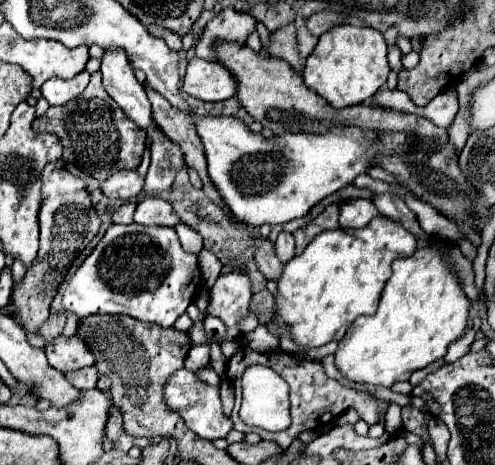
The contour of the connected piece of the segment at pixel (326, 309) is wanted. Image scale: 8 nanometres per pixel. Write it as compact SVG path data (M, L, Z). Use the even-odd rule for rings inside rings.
M382 216L360 230L324 230L300 256L284 264L274 296L278 318L266 324L268 332L280 336L282 322L282 326L290 328L292 340L302 348L318 348L332 340L342 340L358 316L376 312L382 288L392 274L390 264L396 258L412 256L414 250L416 238Z

